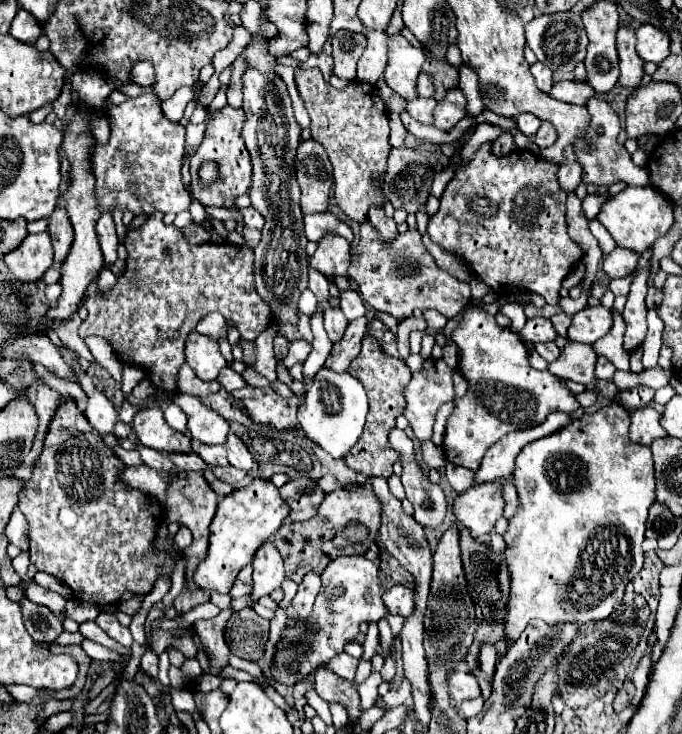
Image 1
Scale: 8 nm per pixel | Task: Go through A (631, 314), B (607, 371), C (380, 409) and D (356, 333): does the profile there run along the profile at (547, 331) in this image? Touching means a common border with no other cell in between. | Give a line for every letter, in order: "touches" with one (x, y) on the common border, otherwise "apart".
A: apart
B: apart
C: apart
D: apart

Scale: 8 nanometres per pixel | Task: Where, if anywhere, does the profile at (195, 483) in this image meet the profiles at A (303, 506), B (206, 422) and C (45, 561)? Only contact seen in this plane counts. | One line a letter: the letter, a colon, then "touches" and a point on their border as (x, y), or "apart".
A: apart
B: apart
C: touches (163, 512)

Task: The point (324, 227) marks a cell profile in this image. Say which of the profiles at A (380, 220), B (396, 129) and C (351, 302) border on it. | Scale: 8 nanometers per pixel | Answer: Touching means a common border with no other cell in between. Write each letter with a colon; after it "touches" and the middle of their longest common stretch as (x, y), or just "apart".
A: apart
B: apart
C: apart

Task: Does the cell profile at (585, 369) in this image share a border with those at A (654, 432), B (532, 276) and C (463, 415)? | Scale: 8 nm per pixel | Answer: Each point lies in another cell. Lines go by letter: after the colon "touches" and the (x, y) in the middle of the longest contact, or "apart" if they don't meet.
A: apart
B: apart
C: touches (552, 374)

